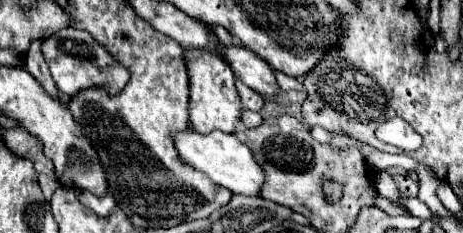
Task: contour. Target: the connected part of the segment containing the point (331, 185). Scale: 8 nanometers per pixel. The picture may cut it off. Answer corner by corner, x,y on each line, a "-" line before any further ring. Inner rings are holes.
323,179
323,193
325,193
325,199
339,201
343,195
343,185
333,179

